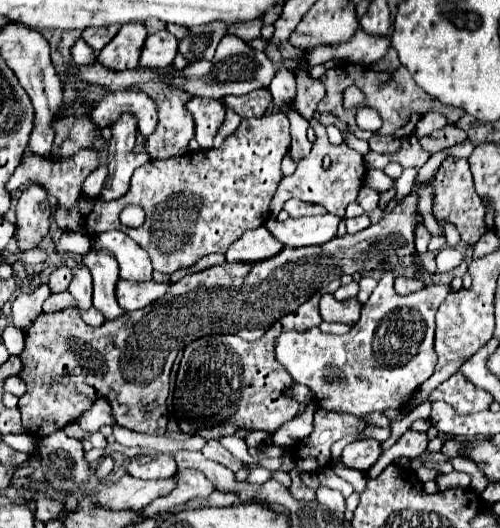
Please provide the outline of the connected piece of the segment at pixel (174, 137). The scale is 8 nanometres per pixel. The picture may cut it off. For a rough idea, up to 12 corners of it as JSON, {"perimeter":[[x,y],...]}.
{"perimeter":[[139,85],[155,99],[159,127],[145,147],[151,159],[187,153],[195,135],[187,93]]}

